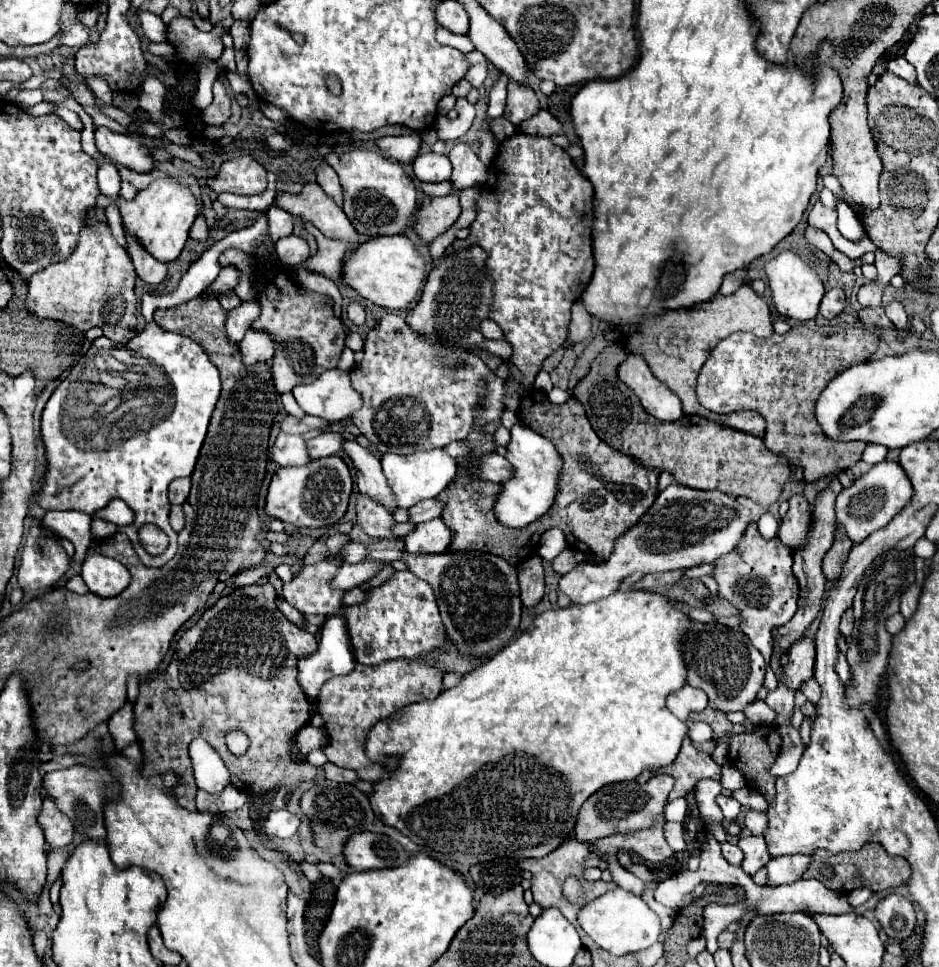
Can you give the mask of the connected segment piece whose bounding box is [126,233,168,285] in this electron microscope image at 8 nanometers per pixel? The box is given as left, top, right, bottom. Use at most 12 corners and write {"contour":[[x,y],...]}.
{"contour":[[132,235],[128,253],[144,283],[160,285],[168,273]]}

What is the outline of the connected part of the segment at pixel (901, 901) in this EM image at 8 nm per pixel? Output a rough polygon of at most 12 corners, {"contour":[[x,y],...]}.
{"contour":[[890,893],[874,907],[874,917],[894,941],[916,927],[914,905]]}

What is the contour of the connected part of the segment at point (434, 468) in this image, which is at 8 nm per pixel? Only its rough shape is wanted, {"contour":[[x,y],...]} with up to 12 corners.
{"contour":[[444,449],[382,455],[396,505],[436,497],[456,477]]}

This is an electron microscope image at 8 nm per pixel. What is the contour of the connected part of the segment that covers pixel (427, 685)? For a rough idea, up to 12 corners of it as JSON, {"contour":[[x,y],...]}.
{"contour":[[434,659],[358,663],[316,697],[328,761],[374,783],[368,731],[438,697]]}

